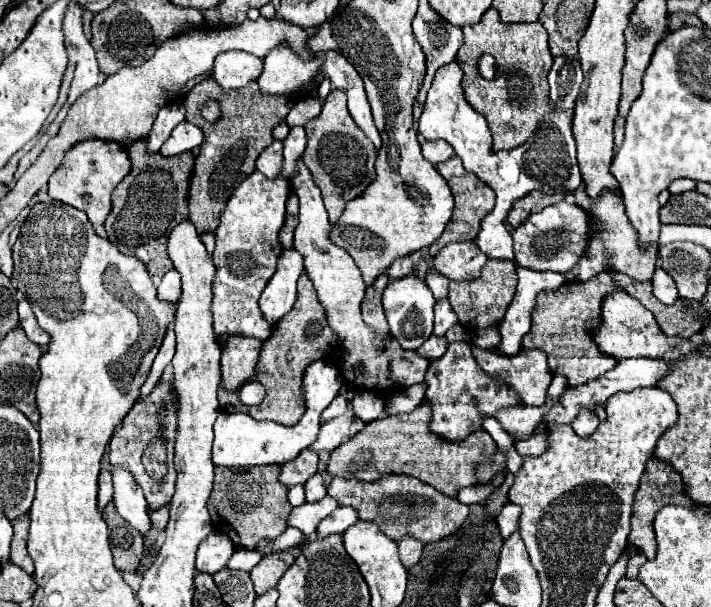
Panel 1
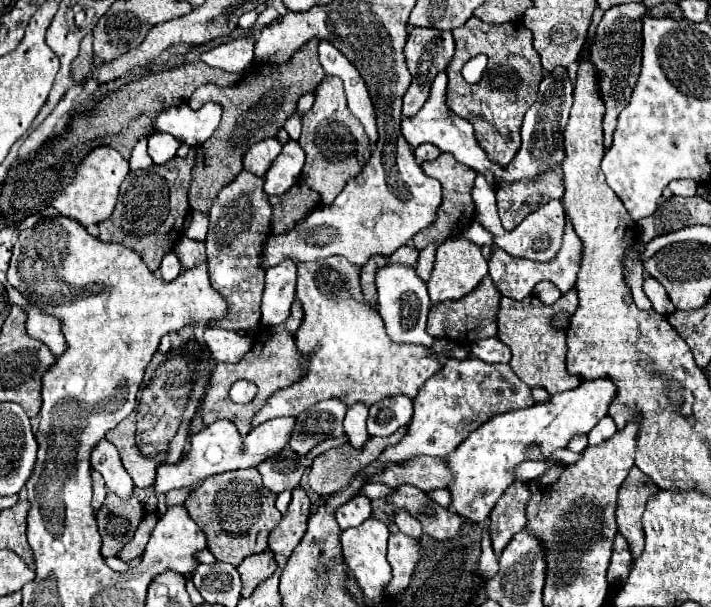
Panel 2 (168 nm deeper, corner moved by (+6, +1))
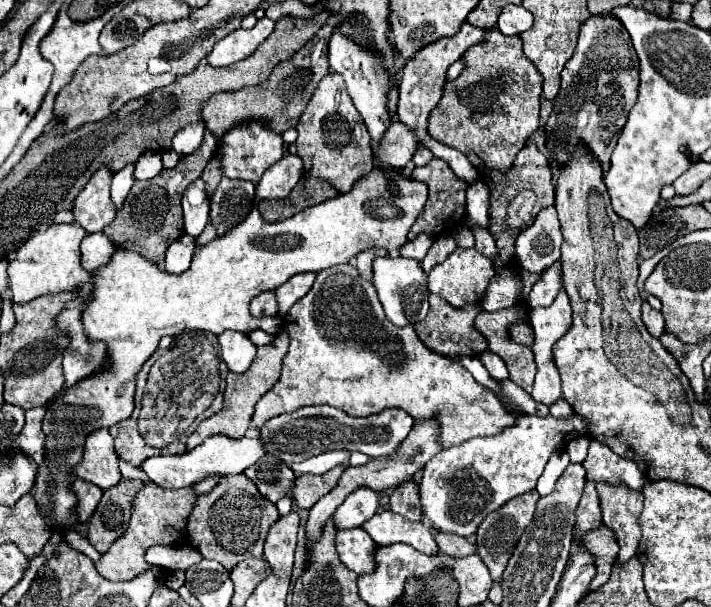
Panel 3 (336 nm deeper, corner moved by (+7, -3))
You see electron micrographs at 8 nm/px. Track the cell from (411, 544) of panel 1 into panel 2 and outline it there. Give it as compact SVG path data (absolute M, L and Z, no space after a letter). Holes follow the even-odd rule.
M397 509L397 511L395 511L395 525L399 527L401 533L405 533L405 535L409 535L409 537L419 539L419 537L423 535L421 523L419 523L415 517L411 517L409 511L405 511L405 509Z

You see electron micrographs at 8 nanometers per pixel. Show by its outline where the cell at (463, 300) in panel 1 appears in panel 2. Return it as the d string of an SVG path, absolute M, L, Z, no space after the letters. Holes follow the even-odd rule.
M489 275L465 297L457 301L445 301L445 303L433 303L429 311L427 321L427 333L431 337L447 337L447 341L459 343L459 345L471 345L479 339L495 337L497 335L497 309L499 309L501 293L495 289Z

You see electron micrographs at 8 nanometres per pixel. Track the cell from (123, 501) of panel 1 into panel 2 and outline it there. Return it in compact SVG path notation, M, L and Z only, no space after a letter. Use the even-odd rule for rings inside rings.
M99 441L91 453L91 467L99 471L105 479L105 485L109 491L117 493L121 499L129 499L133 493L133 481L123 469L123 463L119 459L117 449L109 441Z

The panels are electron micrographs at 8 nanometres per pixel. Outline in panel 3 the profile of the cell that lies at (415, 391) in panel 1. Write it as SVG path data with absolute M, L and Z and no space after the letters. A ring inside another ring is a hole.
M312 405L274 417L272 421L268 421L268 425L264 425L264 429L260 429L260 439L264 441L268 453L274 453L288 465L332 449L362 451L370 457L390 457L400 441L406 439L412 425L414 419L404 413L404 409L384 409L380 413L374 413L372 417L356 419L328 405Z

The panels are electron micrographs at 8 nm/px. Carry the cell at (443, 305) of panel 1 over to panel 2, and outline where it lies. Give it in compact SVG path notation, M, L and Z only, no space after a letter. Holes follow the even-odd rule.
M453 237L453 239L445 241L443 245L439 245L439 249L437 249L435 267L427 281L429 297L433 303L447 301L447 299L461 299L467 293L471 293L471 289L477 287L485 275L487 275L487 261L485 261L481 249L477 245L473 245L471 241L467 241L465 237Z

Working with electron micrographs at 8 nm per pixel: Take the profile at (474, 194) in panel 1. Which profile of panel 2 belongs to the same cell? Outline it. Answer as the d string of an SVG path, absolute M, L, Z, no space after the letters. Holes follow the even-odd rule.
M441 153L437 159L433 161L425 161L421 163L421 169L437 179L441 185L443 185L443 201L439 205L439 211L437 211L437 217L433 221L433 225L429 229L423 229L421 233L417 233L413 237L413 243L415 247L421 251L423 247L427 247L429 243L433 241L447 241L451 237L461 237L463 231L471 225L473 221L473 199L471 199L471 187L473 187L473 181L475 181L475 171L469 169L467 165L461 165L455 161L455 157L451 153Z

